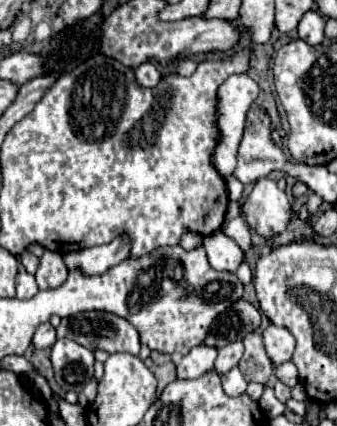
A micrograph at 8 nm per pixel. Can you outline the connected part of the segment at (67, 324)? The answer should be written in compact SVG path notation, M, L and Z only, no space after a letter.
M85 311L61 319L57 337L73 339L91 351L105 349L107 353L125 351L137 355L141 347L135 327L127 319L105 311Z

